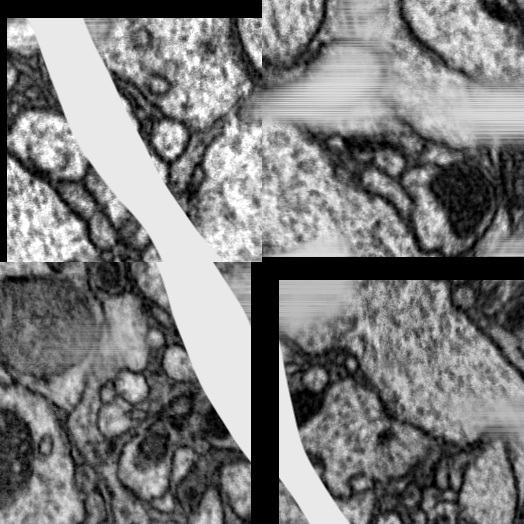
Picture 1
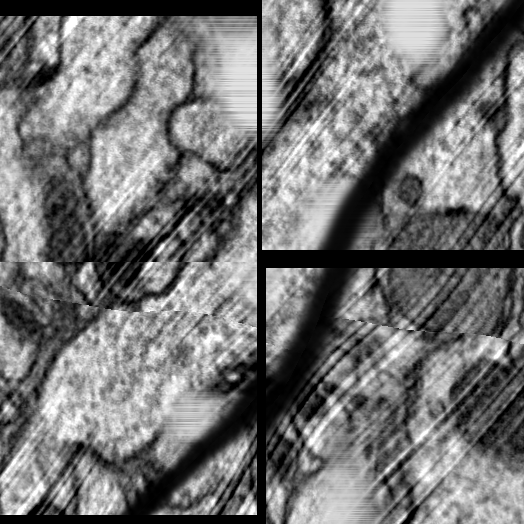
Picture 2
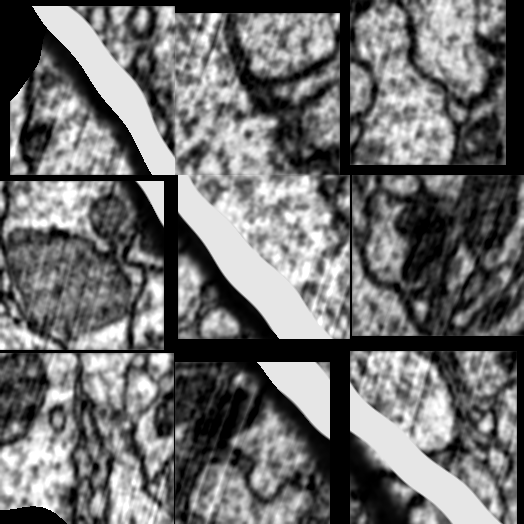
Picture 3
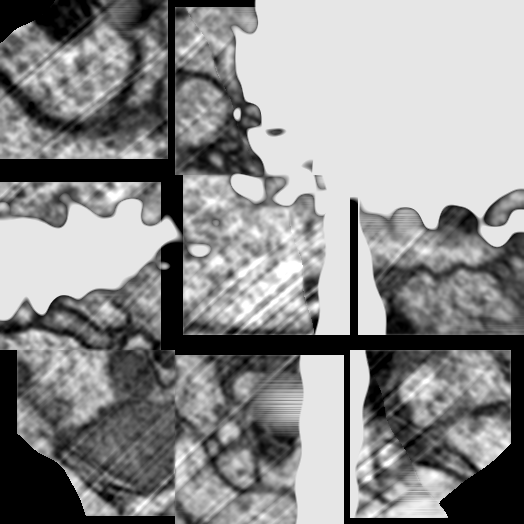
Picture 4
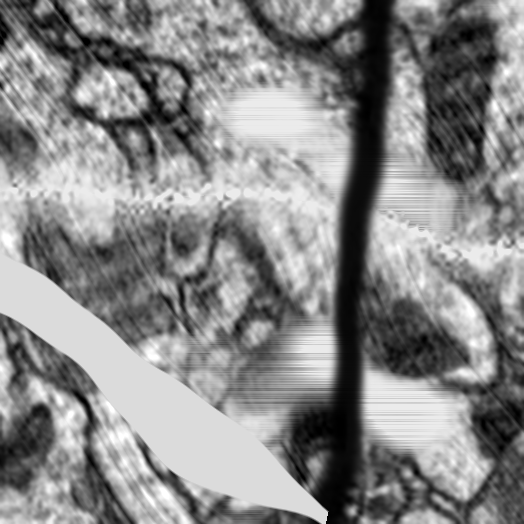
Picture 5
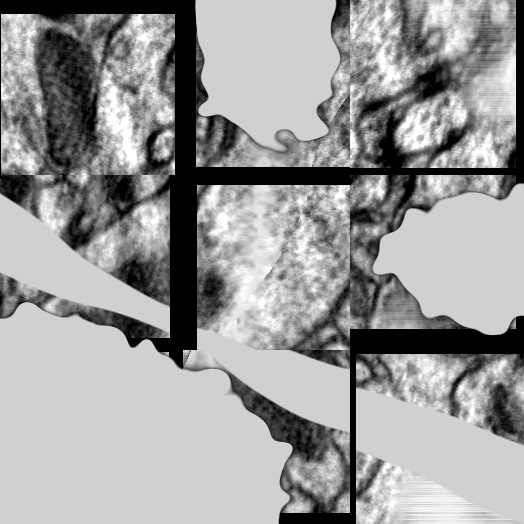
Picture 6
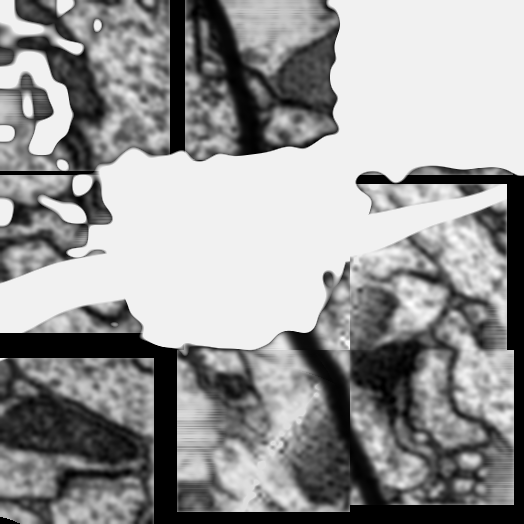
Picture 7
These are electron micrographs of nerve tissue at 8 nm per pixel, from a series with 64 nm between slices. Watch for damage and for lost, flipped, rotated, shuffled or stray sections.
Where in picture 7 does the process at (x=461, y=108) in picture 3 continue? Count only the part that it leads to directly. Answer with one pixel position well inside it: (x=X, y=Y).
(x=19, y=387)

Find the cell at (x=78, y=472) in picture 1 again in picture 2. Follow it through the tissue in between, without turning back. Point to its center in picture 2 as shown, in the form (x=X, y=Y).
(x=396, y=449)

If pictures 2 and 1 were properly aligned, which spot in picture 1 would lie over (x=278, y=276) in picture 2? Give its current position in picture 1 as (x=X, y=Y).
(x=319, y=222)

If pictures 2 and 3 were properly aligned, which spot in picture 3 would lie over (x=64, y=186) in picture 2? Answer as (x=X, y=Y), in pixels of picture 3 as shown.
(x=475, y=148)

